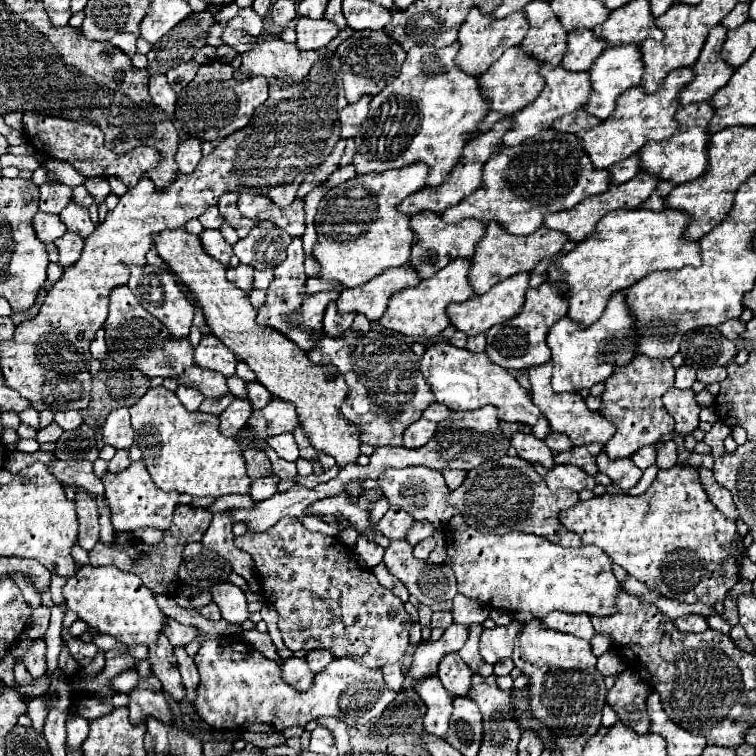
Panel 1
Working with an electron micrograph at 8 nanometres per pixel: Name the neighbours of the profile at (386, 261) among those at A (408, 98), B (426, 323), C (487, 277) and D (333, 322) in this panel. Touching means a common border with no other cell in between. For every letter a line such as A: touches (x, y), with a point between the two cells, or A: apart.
A: touches (405, 166)
B: apart
C: apart
D: apart

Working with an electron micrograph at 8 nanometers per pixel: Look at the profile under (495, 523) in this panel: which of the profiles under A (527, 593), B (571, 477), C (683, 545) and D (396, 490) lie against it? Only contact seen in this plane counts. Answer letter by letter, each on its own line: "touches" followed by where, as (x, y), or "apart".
A: touches (516, 530)
B: touches (548, 486)
C: touches (567, 528)
D: touches (449, 504)

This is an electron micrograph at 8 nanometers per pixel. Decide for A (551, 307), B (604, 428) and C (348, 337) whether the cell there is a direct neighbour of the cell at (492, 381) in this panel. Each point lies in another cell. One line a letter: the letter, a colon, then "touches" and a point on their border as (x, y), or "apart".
A: touches (498, 364)
B: touches (540, 411)
C: touches (425, 380)

